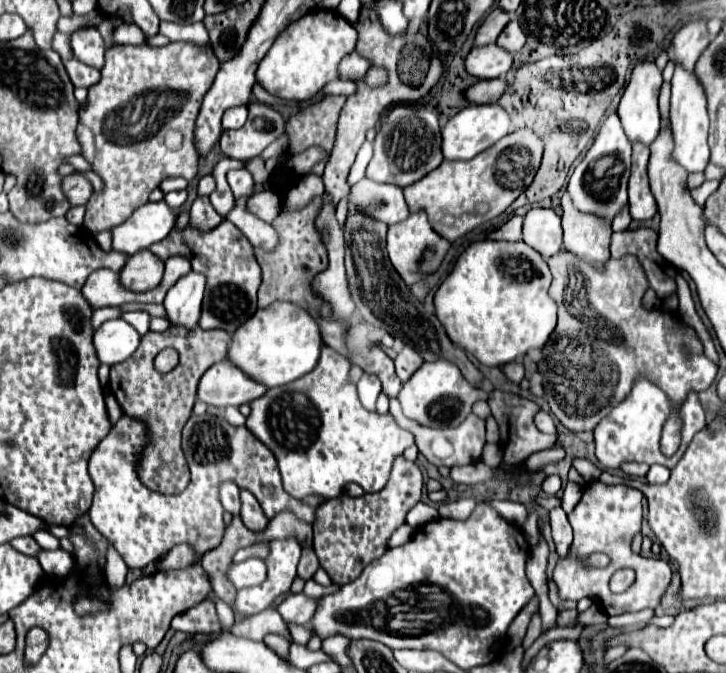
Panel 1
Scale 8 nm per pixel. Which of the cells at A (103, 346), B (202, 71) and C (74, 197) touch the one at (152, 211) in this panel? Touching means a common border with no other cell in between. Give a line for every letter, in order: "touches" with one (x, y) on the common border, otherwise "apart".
A: apart
B: touches (129, 215)
C: apart

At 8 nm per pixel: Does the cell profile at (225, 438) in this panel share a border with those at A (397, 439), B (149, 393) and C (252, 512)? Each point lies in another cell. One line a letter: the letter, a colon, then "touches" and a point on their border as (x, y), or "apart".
A: touches (275, 460)
B: touches (142, 448)
C: touches (257, 501)

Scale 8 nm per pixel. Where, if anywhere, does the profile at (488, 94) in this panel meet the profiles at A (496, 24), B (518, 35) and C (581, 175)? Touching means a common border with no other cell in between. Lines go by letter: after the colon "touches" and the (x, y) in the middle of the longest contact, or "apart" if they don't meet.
A: apart
B: apart
C: apart

